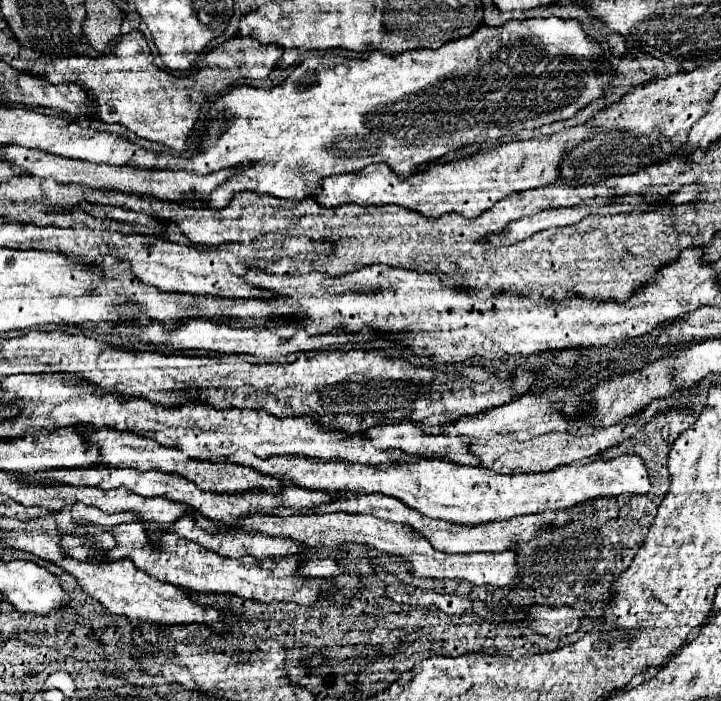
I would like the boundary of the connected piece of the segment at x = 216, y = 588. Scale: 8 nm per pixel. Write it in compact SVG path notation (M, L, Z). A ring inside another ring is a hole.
M122 523L116 525L112 533L118 545L108 553L110 559L130 557L138 567L146 569L154 579L172 583L176 587L194 589L198 593L230 593L230 595L240 595L244 599L256 599L262 603L294 601L310 605L318 601L318 597L322 595L322 591L316 587L296 587L296 577L294 577L296 573L284 573L284 569L268 571L258 563L244 565L238 559L228 559L214 551L202 549L198 543L184 541L176 533L168 531L162 533L162 545L158 545L158 549L150 545L150 535L146 533L146 527L142 523Z

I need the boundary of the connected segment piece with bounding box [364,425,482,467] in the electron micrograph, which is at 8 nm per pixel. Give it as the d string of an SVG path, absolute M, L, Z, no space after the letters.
M376 425L370 427L364 435L368 435L378 449L400 449L410 455L446 457L460 465L482 467L462 437L446 437L442 433L428 435L422 433L418 425Z

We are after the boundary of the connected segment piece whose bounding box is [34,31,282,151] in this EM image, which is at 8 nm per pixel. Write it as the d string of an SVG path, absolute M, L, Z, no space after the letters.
M131 31L122 36L119 44L109 55L99 56L98 59L90 58L86 55L64 57L60 63L50 63L44 65L44 71L36 71L34 75L42 75L52 84L72 82L82 86L82 89L96 101L96 115L104 123L118 123L124 125L126 129L134 131L138 137L166 145L174 151L186 151L188 139L194 131L194 123L198 121L198 115L206 103L204 93L219 93L227 89L236 79L266 79L270 71L276 67L278 59L282 57L282 49L278 45L262 45L254 37L234 37L226 41L224 45L219 45L209 51L205 51L198 61L199 66L195 74L189 77L174 77L166 73L164 69L159 69L152 61L152 55L144 35L139 31Z

